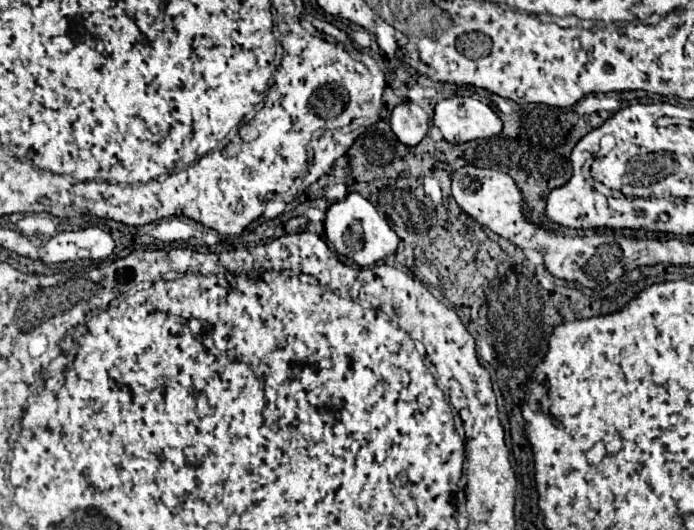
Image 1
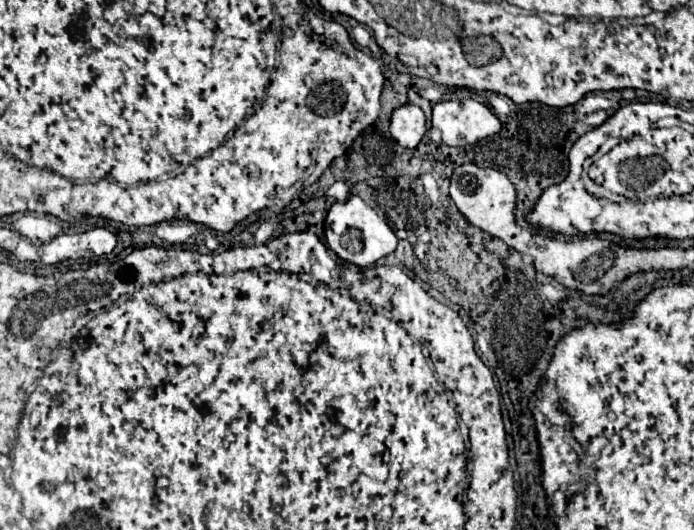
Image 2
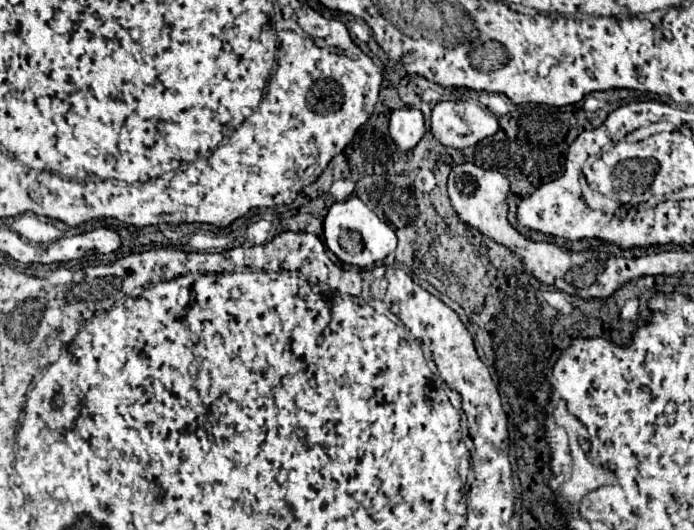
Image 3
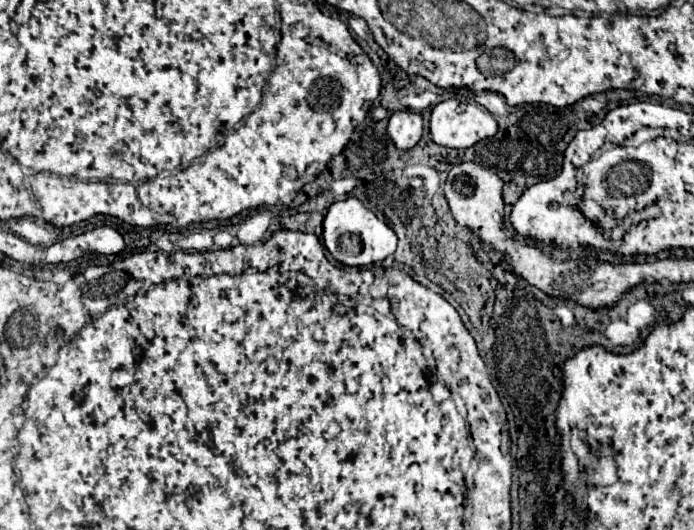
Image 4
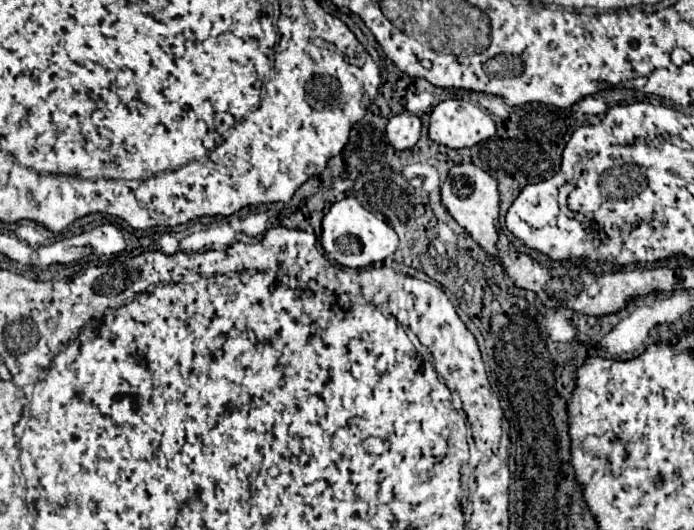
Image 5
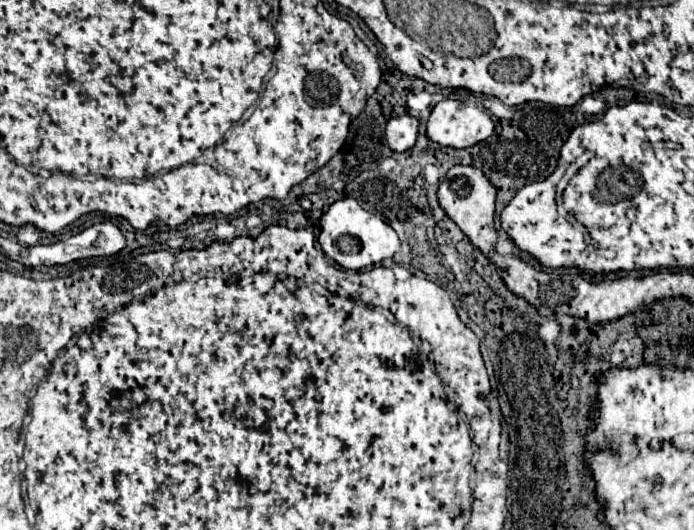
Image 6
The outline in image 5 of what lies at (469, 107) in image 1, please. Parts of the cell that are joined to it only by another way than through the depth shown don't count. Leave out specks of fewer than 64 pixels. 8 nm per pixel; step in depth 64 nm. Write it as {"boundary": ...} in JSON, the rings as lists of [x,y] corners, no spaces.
{"boundary":[[[444,100],[430,114],[430,140],[448,148],[470,148],[494,134],[490,112],[466,100]]]}

